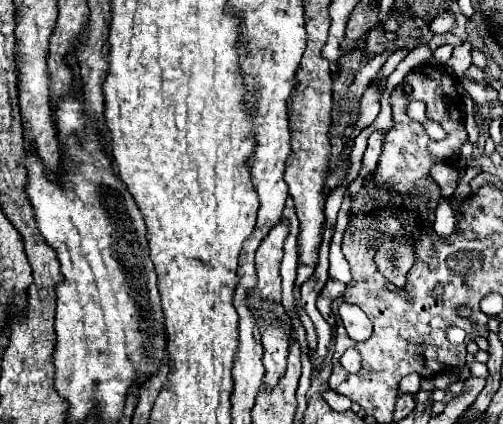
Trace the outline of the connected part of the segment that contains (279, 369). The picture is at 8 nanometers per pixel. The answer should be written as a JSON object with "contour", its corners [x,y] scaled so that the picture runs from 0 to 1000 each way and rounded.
{"contour":[[[561,517],[553,531],[541,535],[533,559],[521,568],[521,578],[509,592],[509,644],[513,644],[513,667],[509,677],[493,691],[489,715],[493,729],[501,733],[509,767],[521,790],[521,814],[525,814],[525,908],[529,917],[549,913],[557,889],[565,889],[569,875],[569,847],[573,847],[573,818],[577,818],[577,790],[581,790],[581,757],[561,724],[561,653],[557,653],[557,620],[565,606],[565,568],[573,559],[573,517]]]}

